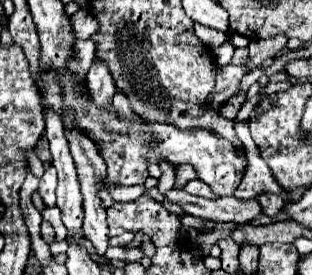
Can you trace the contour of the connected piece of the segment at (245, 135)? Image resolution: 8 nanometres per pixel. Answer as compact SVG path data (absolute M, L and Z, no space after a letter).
M239 120L235 124L235 132L237 132L237 138L243 140L247 160L249 160L249 168L247 168L247 172L245 172L237 192L233 196L241 198L241 200L249 200L249 198L257 198L263 192L271 192L271 194L277 194L285 200L289 200L286 191L281 190L279 184L273 180L271 170L265 164L265 160L259 156L259 150L257 150L257 146L249 134L249 126L245 124L245 120Z

